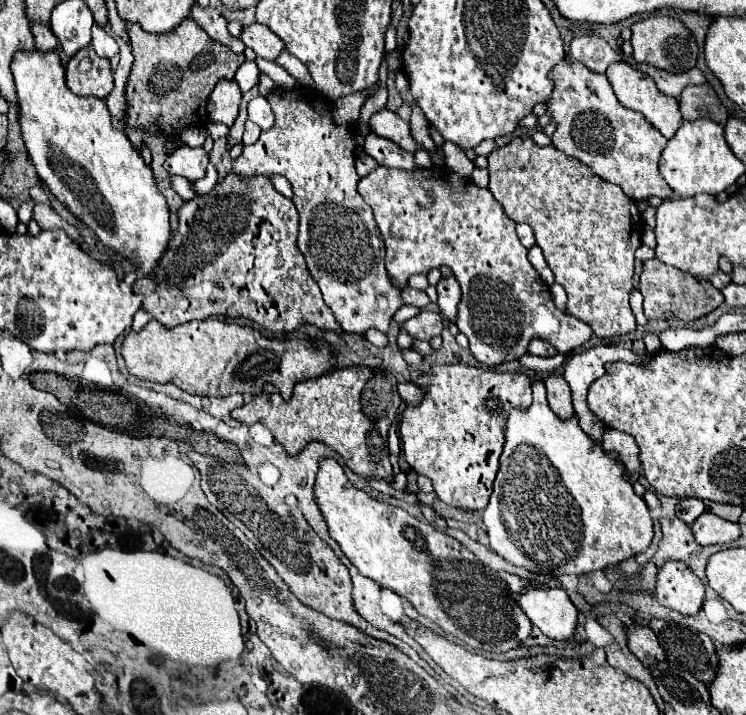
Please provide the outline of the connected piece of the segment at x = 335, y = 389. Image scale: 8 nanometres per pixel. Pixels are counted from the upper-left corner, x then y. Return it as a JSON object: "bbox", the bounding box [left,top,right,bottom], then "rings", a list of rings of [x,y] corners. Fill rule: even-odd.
{"bbox":[231,365,401,481],"rings":[[[355,365],[297,383],[289,401],[275,389],[269,391],[269,385],[265,385],[259,399],[253,397],[231,415],[245,425],[263,423],[289,455],[297,455],[309,441],[323,441],[345,459],[345,465],[353,473],[391,481],[393,471],[389,463],[387,433],[397,419],[399,405],[401,397],[397,393],[397,379],[391,373],[379,367]]]}

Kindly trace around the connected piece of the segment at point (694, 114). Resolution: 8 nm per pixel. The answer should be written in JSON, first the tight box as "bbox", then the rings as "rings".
{"bbox":[679,85,727,123],"rings":[[[691,85],[685,87],[679,95],[679,105],[683,113],[683,121],[695,121],[695,119],[711,119],[717,123],[727,121],[725,105],[719,101],[711,85]]]}

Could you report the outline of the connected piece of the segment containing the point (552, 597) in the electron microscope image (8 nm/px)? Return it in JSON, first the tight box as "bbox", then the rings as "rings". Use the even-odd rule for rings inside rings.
{"bbox":[517,587,577,641],"rings":[[[525,587],[517,595],[523,613],[547,637],[555,641],[569,641],[577,627],[577,609],[569,595],[559,587]]]}

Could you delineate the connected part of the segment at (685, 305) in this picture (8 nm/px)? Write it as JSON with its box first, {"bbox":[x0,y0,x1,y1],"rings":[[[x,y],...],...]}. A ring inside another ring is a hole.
{"bbox":[639,257,723,323],"rings":[[[657,257],[643,263],[643,273],[639,277],[639,291],[643,295],[643,309],[647,319],[679,319],[691,323],[723,303],[723,295],[707,279],[691,277],[691,273],[679,271],[671,265],[661,263]]]}

